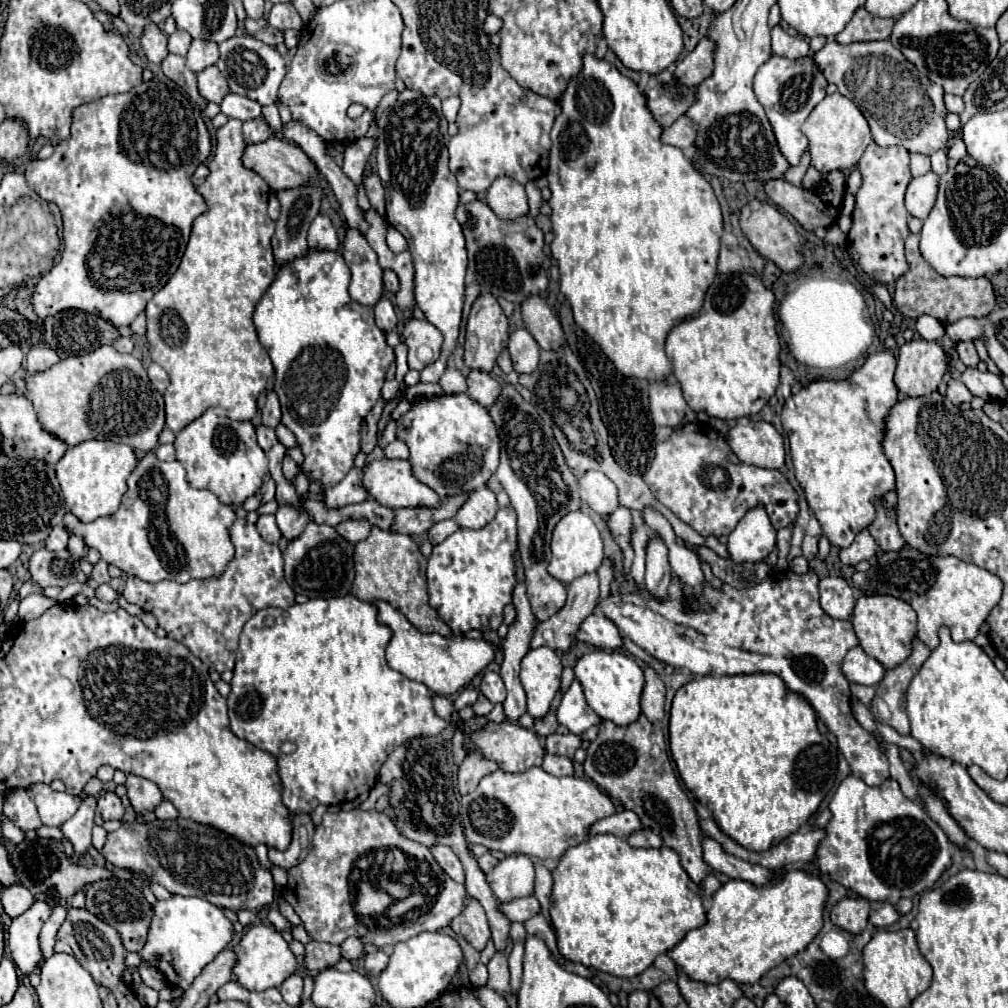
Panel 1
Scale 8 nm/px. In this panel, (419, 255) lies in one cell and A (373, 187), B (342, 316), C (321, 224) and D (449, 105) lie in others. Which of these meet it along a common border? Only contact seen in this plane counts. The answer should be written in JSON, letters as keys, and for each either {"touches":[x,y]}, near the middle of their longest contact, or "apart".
{"A":{"touches":[384,190]},"B":"apart","C":"apart","D":{"touches":[443,114]}}

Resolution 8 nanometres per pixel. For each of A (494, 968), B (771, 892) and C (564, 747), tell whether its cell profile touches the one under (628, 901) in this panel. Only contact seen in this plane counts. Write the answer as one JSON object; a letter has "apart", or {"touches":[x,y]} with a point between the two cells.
{"A":"apart","B":{"touches":[690,930]},"C":"apart"}

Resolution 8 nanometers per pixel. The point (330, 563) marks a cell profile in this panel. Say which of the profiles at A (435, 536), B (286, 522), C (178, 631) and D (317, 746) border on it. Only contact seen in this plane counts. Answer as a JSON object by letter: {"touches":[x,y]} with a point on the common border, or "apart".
{"A":"apart","B":{"touches":[300,533]},"C":{"touches":[284,575]},"D":{"touches":[330,597]}}

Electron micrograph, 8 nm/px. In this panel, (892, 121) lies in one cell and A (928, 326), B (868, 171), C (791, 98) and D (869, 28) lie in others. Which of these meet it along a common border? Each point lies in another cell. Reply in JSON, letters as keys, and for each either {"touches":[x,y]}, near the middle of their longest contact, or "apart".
{"A":"apart","B":{"touches":[892,145]},"C":{"touches":[818,68]},"D":{"touches":[859,41]}}

